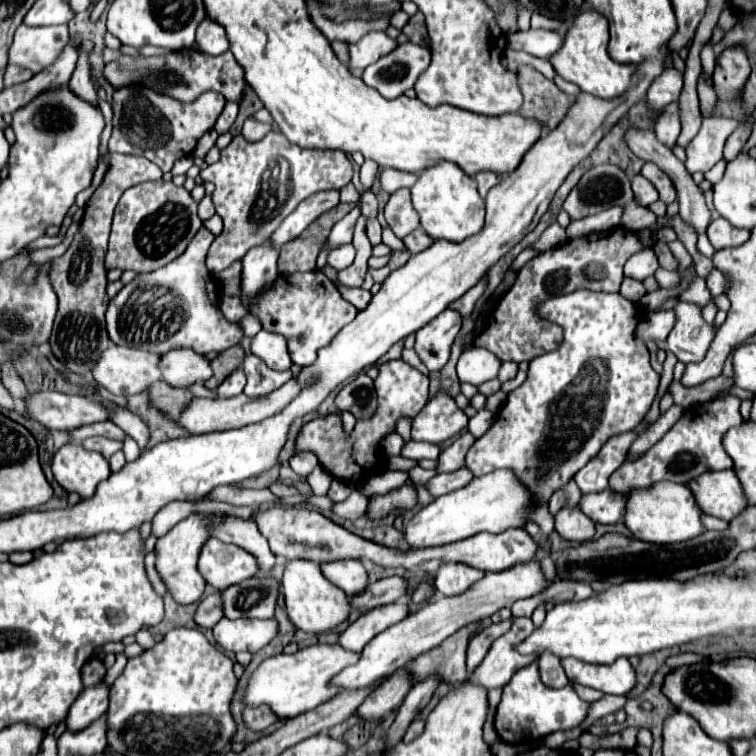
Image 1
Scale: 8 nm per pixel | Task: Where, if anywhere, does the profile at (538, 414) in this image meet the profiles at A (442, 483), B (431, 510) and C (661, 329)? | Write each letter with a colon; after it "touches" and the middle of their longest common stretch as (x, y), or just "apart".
A: touches (470, 470)
B: touches (514, 476)
C: touches (639, 336)

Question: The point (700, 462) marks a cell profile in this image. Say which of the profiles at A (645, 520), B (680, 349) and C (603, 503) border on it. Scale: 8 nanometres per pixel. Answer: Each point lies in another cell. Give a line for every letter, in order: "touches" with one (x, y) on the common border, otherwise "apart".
A: touches (654, 483)
B: apart
C: touches (616, 491)

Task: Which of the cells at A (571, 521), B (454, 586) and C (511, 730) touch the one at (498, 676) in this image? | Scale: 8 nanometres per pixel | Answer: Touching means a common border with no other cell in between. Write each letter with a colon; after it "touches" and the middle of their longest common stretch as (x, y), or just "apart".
A: apart
B: apart
C: touches (517, 670)

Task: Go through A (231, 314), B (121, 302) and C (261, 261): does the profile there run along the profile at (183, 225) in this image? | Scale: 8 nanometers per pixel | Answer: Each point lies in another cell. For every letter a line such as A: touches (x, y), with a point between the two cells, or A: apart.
A: apart
B: touches (175, 258)
C: apart

